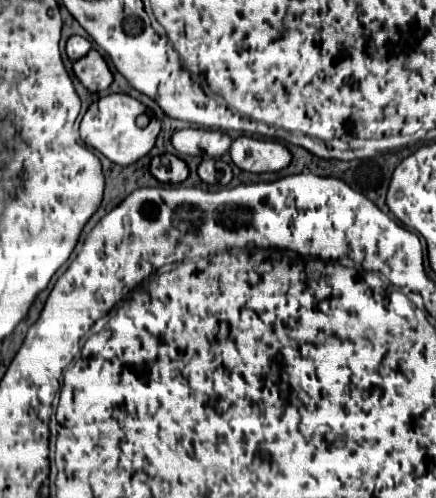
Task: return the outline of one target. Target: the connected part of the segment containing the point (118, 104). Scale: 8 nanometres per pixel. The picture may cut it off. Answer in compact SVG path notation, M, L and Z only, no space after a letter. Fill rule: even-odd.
M108 94L96 102L90 104L86 110L82 122L80 122L80 138L86 146L92 146L100 154L104 154L110 162L120 166L130 166L136 160L144 158L156 142L156 136L160 132L160 122L152 116L146 128L136 126L136 118L140 114L146 114L146 106L138 102L136 98L128 94Z

